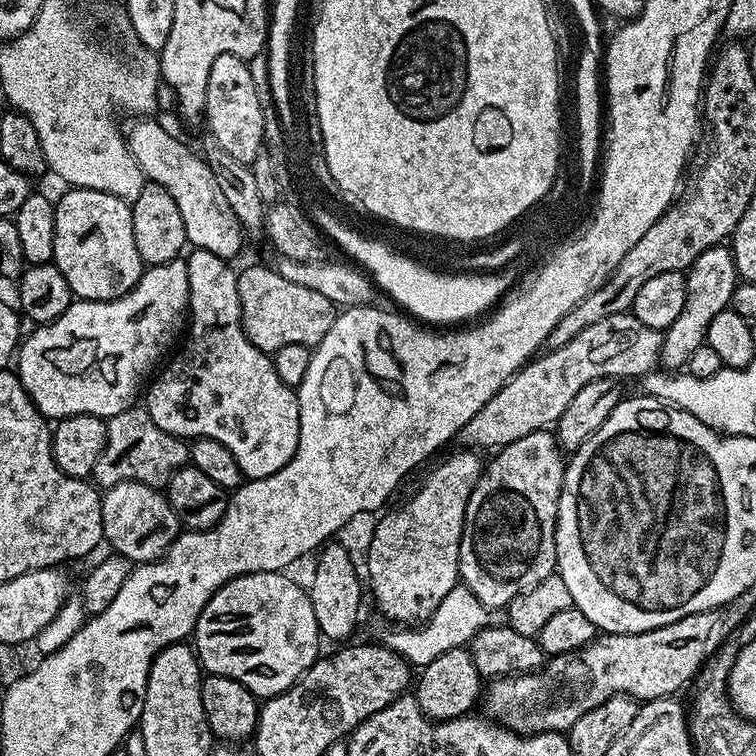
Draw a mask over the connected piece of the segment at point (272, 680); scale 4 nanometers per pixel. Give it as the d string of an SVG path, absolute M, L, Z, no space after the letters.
M255 572L226 582L206 602L194 633L201 669L234 678L257 698L277 696L295 684L321 655L320 642L309 593L284 572Z

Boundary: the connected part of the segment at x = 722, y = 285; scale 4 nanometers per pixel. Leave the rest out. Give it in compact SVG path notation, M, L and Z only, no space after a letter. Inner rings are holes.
M717 246L706 250L692 263L686 275L686 302L682 305L682 314L678 314L678 318L674 318L674 322L664 332L660 351L660 364L668 370L680 370L687 365L694 350L706 343L710 322L714 322L714 318L718 318L718 314L725 312L731 305L738 283L731 247Z

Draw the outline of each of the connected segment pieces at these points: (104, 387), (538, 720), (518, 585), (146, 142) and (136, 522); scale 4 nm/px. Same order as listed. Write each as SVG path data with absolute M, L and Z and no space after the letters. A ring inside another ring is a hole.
M177 258L165 264L153 264L145 267L134 290L124 296L113 300L77 299L58 318L48 324L33 327L33 332L29 336L27 333L19 345L14 371L20 377L22 386L34 406L49 421L66 420L69 416L107 418L122 414L122 410L137 403L136 395L139 392L141 395L150 377L161 367L162 361L169 355L168 347L176 339L181 339L188 315L187 259Z
M715 611L699 612L649 632L635 632L634 634L614 632L597 635L596 639L591 640L584 648L551 657L546 666L535 672L522 672L514 676L493 679L489 683L492 685L489 688L487 685L482 692L482 708L483 704L485 708L483 711L491 714L497 723L503 724L511 732L517 732L519 736L537 736L543 732L564 734L574 726L574 722L578 722L578 718L582 718L582 714L594 710L594 706L602 706L602 702L606 702L611 696L617 694L631 696L637 702L672 696L688 679L689 683L704 667L704 661L713 643L712 635L716 632L716 616Z
M545 430L526 434L526 438L518 438L518 442L510 442L495 453L492 461L483 465L478 482L470 494L470 502L466 506L464 515L464 529L460 539L460 580L482 602L489 610L507 609L508 604L518 598L518 594L534 590L538 582L542 582L547 576L556 572L556 515L558 514L558 502L562 494L562 482L564 481L564 470L566 467L566 456L559 444L556 443L556 437L551 431Z
M136 118L133 121L126 128L128 153L136 159L136 165L151 183L163 186L170 198L178 202L178 214L182 214L188 244L192 248L210 250L210 254L218 254L218 258L231 261L232 256L239 254L245 233L203 155L196 153L195 156L178 137L171 136L156 118Z
M118 482L101 495L102 530L104 540L117 556L125 556L133 565L149 564L167 552L182 531L180 520L174 514L167 495L161 489L142 482Z

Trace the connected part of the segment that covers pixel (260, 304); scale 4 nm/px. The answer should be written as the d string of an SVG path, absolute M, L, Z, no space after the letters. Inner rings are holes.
M252 264L249 268L240 268L236 274L238 282L238 302L242 306L242 330L258 350L275 354L282 350L284 346L298 345L308 349L315 348L322 338L326 338L326 333L330 331L330 326L334 326L334 318L338 315L337 305L330 302L330 298L310 290L306 286L298 286L298 282L289 282L282 278L282 274L275 267L267 268L264 264Z

